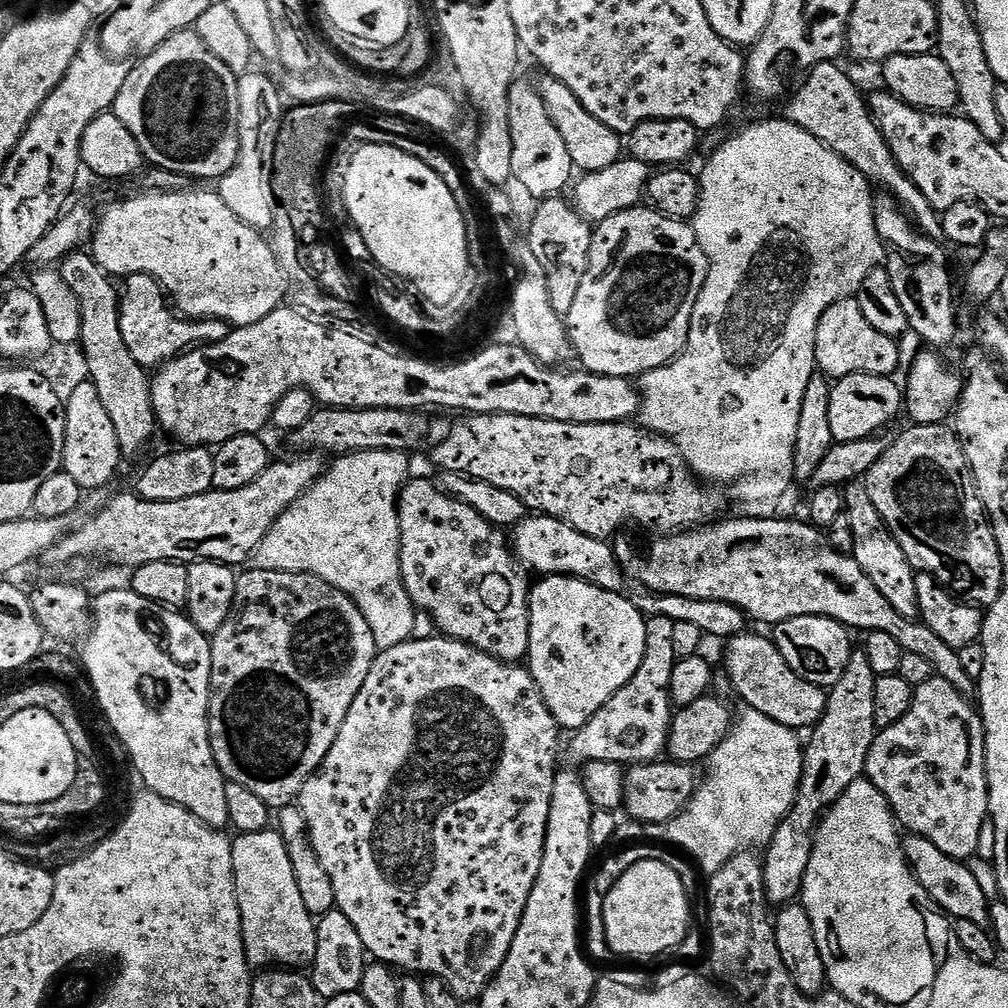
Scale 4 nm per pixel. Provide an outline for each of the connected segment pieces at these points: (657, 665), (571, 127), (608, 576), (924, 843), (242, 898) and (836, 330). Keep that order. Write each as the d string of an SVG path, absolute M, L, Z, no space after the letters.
M649 616L647 622L646 654L642 654L642 666L638 666L634 678L630 678L586 726L575 729L572 756L579 762L601 760L631 766L651 764L665 755L674 715L672 675L677 662L674 654L676 621L665 616Z
M547 74L541 75L541 77L541 80L538 80L540 97L542 102L546 102L546 110L554 122L554 126L558 128L562 142L566 142L566 151L572 159L573 169L587 174L606 170L606 166L614 166L619 162L622 158L621 133L602 126L602 122L598 122L598 118L594 118L594 114L590 114L590 110L586 110L582 106L582 102L578 102L578 98L574 98L574 94L570 94L570 89L562 82L558 82L558 78Z
M543 514L529 515L522 523L516 525L514 535L516 535L516 540L514 536L514 555L525 569L531 570L533 568L534 571L540 572L536 574L541 577L573 576L576 580L585 580L602 590L618 593L625 591L626 577L620 568L620 563L616 560L613 545L609 541L590 538L590 534L582 534L578 530L574 530L574 526L570 526L553 516Z
M909 835L904 840L904 853L912 873L922 882L926 894L932 896L932 901L940 907L940 911L951 919L975 922L978 925L989 927L991 925L991 905L986 898L982 886L975 881L974 874L967 863L950 858L934 846L925 836Z
M279 831L239 833L232 840L232 857L234 858L234 882L236 883L236 897L248 967L253 970L272 970L277 966L284 970L307 969L316 957L317 921L302 903L302 893L298 891L298 882L294 879L294 866L290 866L290 854L286 850L286 842L282 842Z
M859 299L839 300L834 302L834 306L830 306L830 310L826 310L826 314L822 314L822 318L818 322L818 330L814 334L816 366L832 382L854 374L870 374L871 376L892 378L897 375L895 372L900 368L900 348L896 344L899 343L893 337L874 330L874 326L870 326L870 322L866 322L866 314L862 314Z

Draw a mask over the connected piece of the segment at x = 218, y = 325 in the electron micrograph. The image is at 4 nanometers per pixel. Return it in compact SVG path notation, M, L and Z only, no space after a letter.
M130 276L123 284L119 289L122 338L126 338L126 350L134 354L134 362L141 364L145 370L159 369L193 348L217 344L228 337L230 325L225 320L193 320L177 311L152 276Z

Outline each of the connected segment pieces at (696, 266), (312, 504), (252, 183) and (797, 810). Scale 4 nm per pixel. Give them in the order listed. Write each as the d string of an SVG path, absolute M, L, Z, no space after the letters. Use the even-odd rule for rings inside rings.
M637 206L630 210L622 210L618 214L606 218L600 224L595 225L592 234L592 249L588 255L588 269L582 278L582 286L578 286L578 298L574 298L574 306L570 306L566 317L568 337L572 340L572 350L575 359L577 361L580 359L584 363L581 365L587 371L599 376L626 376L629 378L639 378L645 372L650 372L655 368L664 368L667 364L671 364L688 345L694 306L698 302L707 277L708 258L705 256L702 246L694 234L691 223L664 216L661 212L655 212L653 208L647 206Z
M366 450L365 452L350 452L340 454L335 457L333 464L327 465L326 471L319 480L310 486L310 490L306 490L306 494L302 494L302 498L298 498L298 502L294 502L283 512L274 522L274 526L270 526L270 530L266 534L266 538L262 538L262 542L256 547L254 553L255 567L262 570L278 570L279 572L305 572L311 576L322 578L330 586L334 586L338 590L342 590L349 596L351 600L358 606L358 610L362 610L362 614L366 618L366 622L370 622L370 634L374 634L374 642L377 649L393 648L402 642L412 639L412 631L414 630L414 622L416 621L416 613L418 611L415 604L412 603L410 594L406 592L406 586L402 580L402 570L400 569L400 491L410 479L408 473L407 452L391 452L390 450Z
M249 70L238 79L238 138L240 153L234 166L218 181L222 202L246 222L246 226L257 230L271 229L277 210L272 185L275 143L278 142L280 124L286 111L281 89L264 72Z
M862 650L853 651L846 666L846 674L828 692L826 710L803 749L804 769L796 791L796 801L774 830L772 841L763 853L764 893L769 905L783 906L801 899L806 878L806 866L810 866L810 854L816 841L816 830L824 815L842 793L865 775L864 767L870 754L870 746L878 731L874 722L874 670L870 670L870 658Z

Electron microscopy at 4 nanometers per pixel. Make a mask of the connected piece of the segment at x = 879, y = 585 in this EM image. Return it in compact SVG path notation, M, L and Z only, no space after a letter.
M863 482L847 485L844 488L844 511L854 530L854 550L850 553L852 559L862 566L862 574L874 582L876 589L902 614L902 618L916 620L920 615L918 606L918 575L912 563L906 558L902 546L894 538L891 530L884 525L882 514L878 514L874 502L870 502L868 487Z

